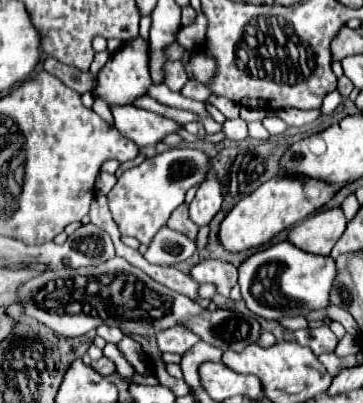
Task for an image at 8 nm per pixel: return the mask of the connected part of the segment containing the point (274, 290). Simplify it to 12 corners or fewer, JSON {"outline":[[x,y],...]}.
{"outline":[[277,242],[241,262],[253,314],[329,304],[331,256]]}

